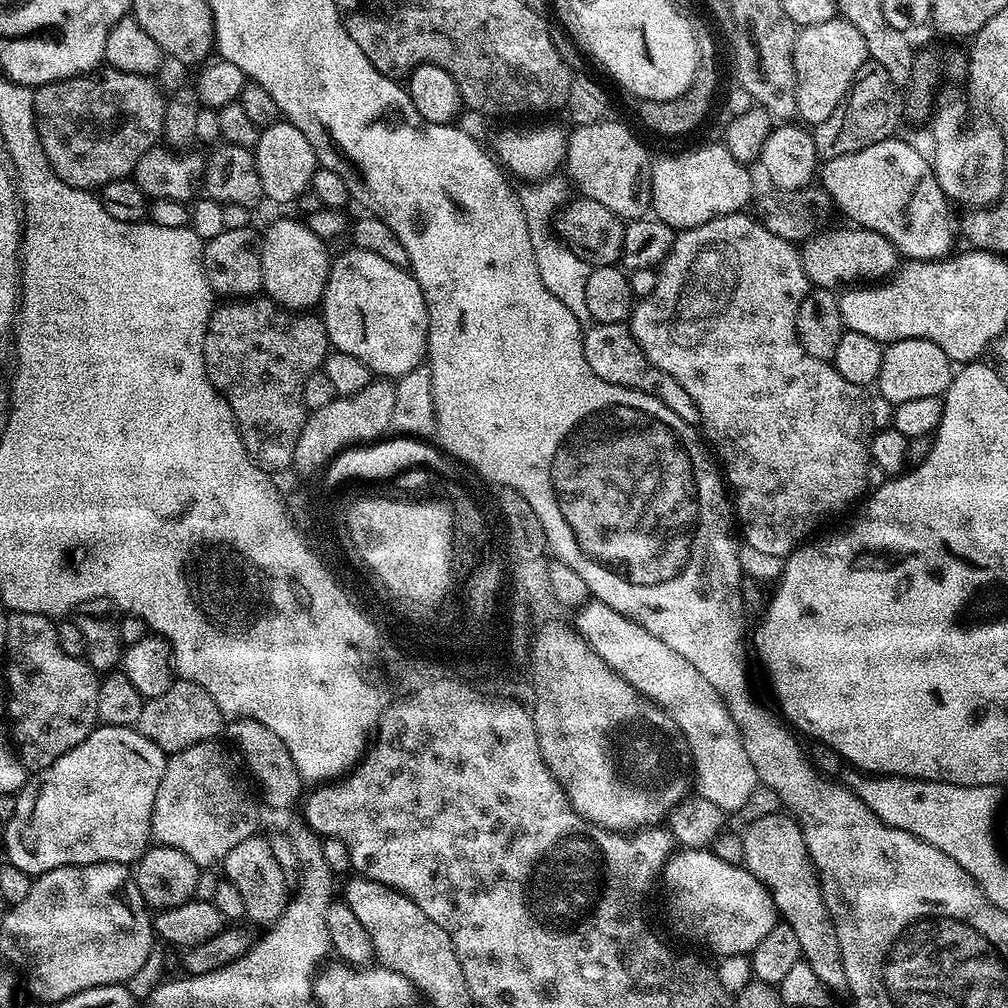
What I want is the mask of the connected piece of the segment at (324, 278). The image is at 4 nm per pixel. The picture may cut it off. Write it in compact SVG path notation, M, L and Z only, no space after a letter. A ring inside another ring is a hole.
M303 219L276 220L260 241L263 291L269 300L294 312L312 310L324 299L324 287L328 285L330 267L329 245L310 230Z

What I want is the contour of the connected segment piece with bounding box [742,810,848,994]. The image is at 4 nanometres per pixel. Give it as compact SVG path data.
M776 811L749 823L742 832L745 844L743 867L748 869L772 896L779 919L794 930L803 963L818 974L818 978L833 993L848 992L846 970L842 966L836 924L828 913L824 895L820 892L820 877L806 846L799 823L791 815Z

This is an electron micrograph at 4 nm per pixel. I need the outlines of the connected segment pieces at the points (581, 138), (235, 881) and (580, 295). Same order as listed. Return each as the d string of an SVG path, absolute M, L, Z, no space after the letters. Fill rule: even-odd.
M605 118L593 124L578 124L566 136L564 164L571 181L585 200L602 202L627 222L647 217L652 202L652 162L644 144L624 124Z
M257 834L246 838L246 842L238 842L222 862L223 875L231 884L238 886L238 894L242 894L242 902L246 902L245 917L256 926L268 926L279 920L290 899L290 886L278 858L274 856L272 841L268 838L263 840L262 836Z
M544 178L539 182L529 183L529 188L525 192L519 193L520 205L526 214L526 226L530 230L530 238L527 244L534 246L534 258L538 262L538 274L542 274L542 282L546 282L546 290L578 318L581 326L587 325L592 320L590 310L586 307L586 278L590 271L590 265L574 250L570 250L568 245L560 239L554 231L553 224L561 208L570 199L570 184L567 179L550 180L554 178Z

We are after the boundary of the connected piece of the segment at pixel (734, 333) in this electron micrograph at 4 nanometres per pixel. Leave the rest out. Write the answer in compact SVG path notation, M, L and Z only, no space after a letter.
M735 212L729 216L719 216L702 226L694 226L676 232L676 240L663 264L659 265L656 273L656 285L651 294L637 299L630 317L630 327L638 346L646 354L648 361L654 367L670 374L678 386L683 386L686 394L694 398L698 406L702 432L710 441L711 447L720 451L724 459L723 475L729 489L736 491L734 496L734 512L738 517L738 524L744 527L743 543L754 546L754 550L762 550L762 554L774 554L781 558L788 557L795 548L809 539L808 536L827 516L843 510L847 504L852 504L860 495L865 495L868 488L866 470L870 463L868 445L872 439L874 428L869 412L869 397L865 389L854 386L838 374L827 360L819 360L806 350L802 350L802 342L796 333L796 319L798 306L802 306L802 298L810 290L808 275L804 272L802 252L793 241L778 238L778 234L770 234L766 226L760 224L755 215Z

